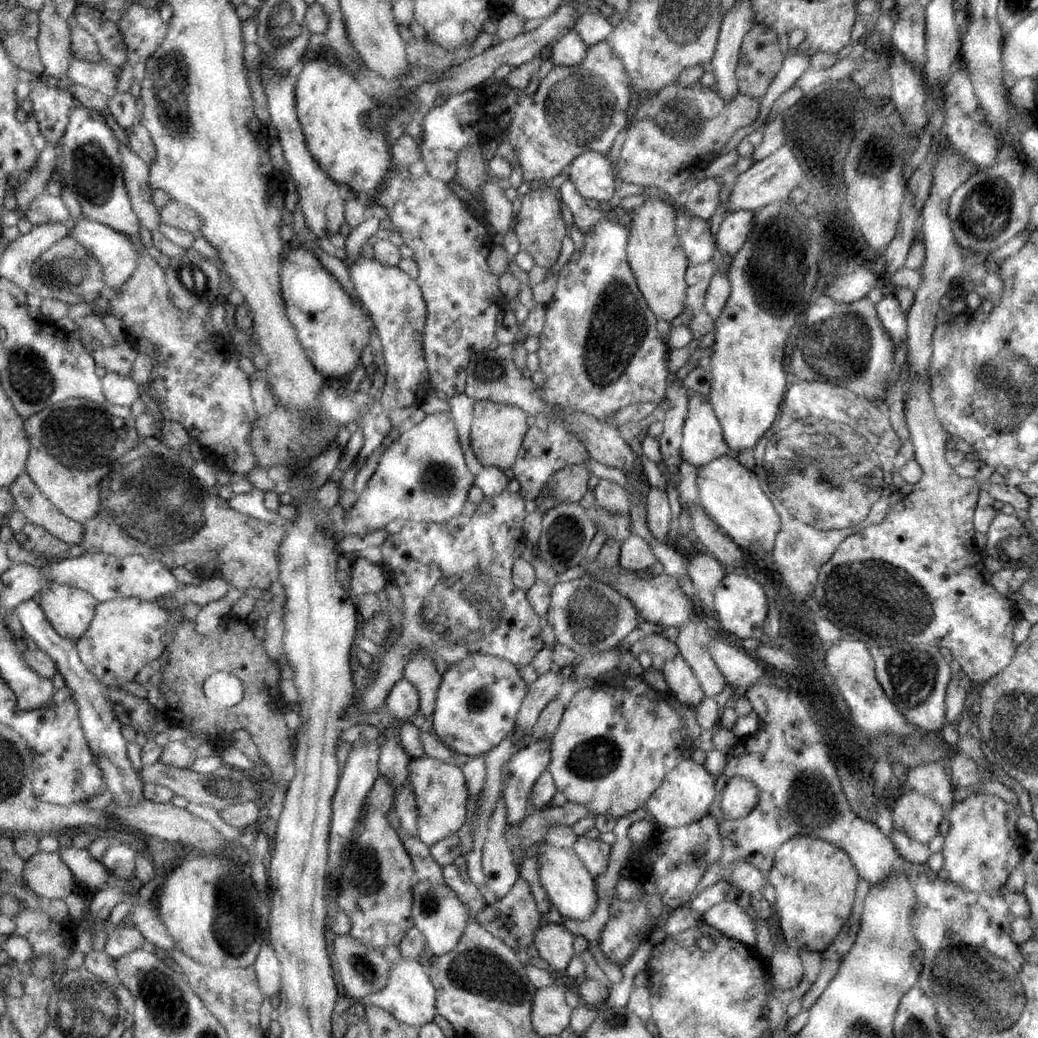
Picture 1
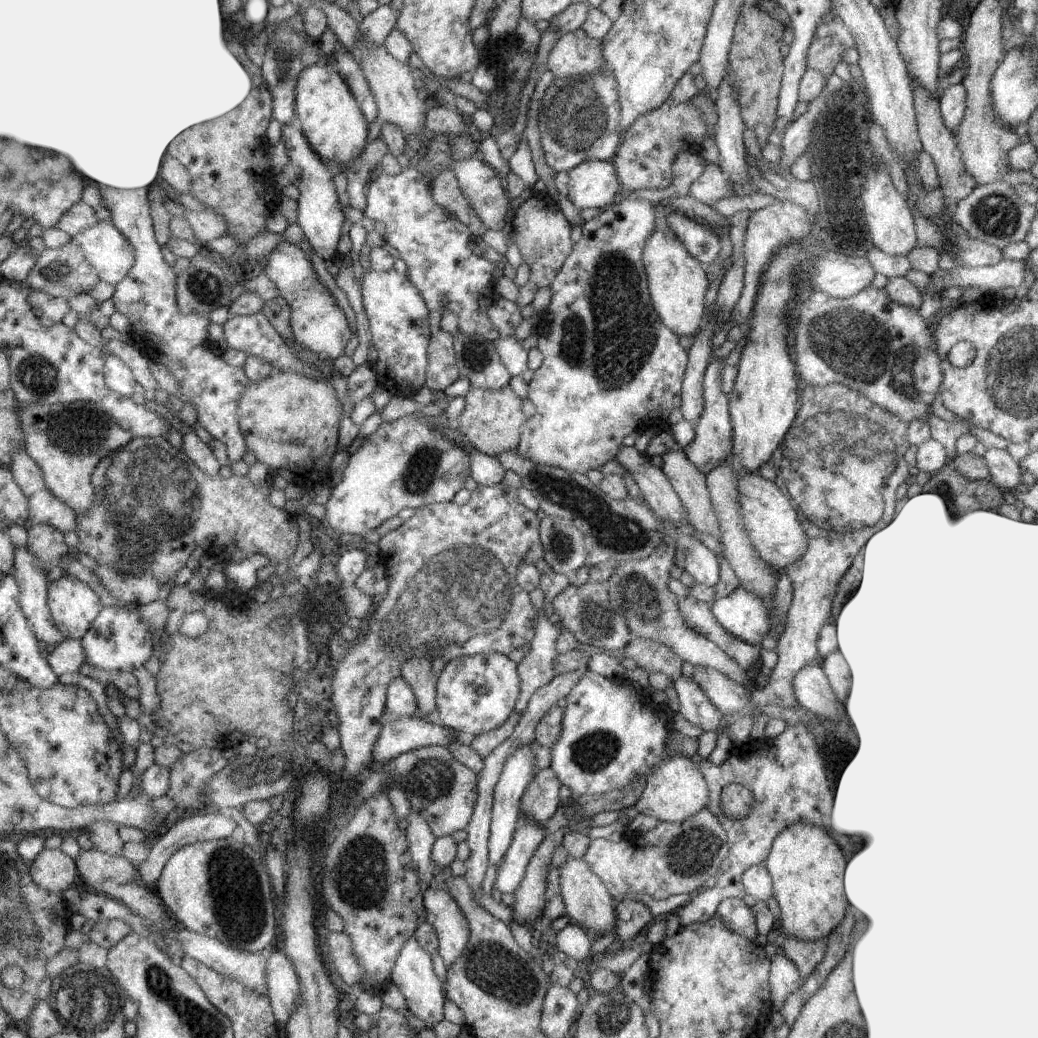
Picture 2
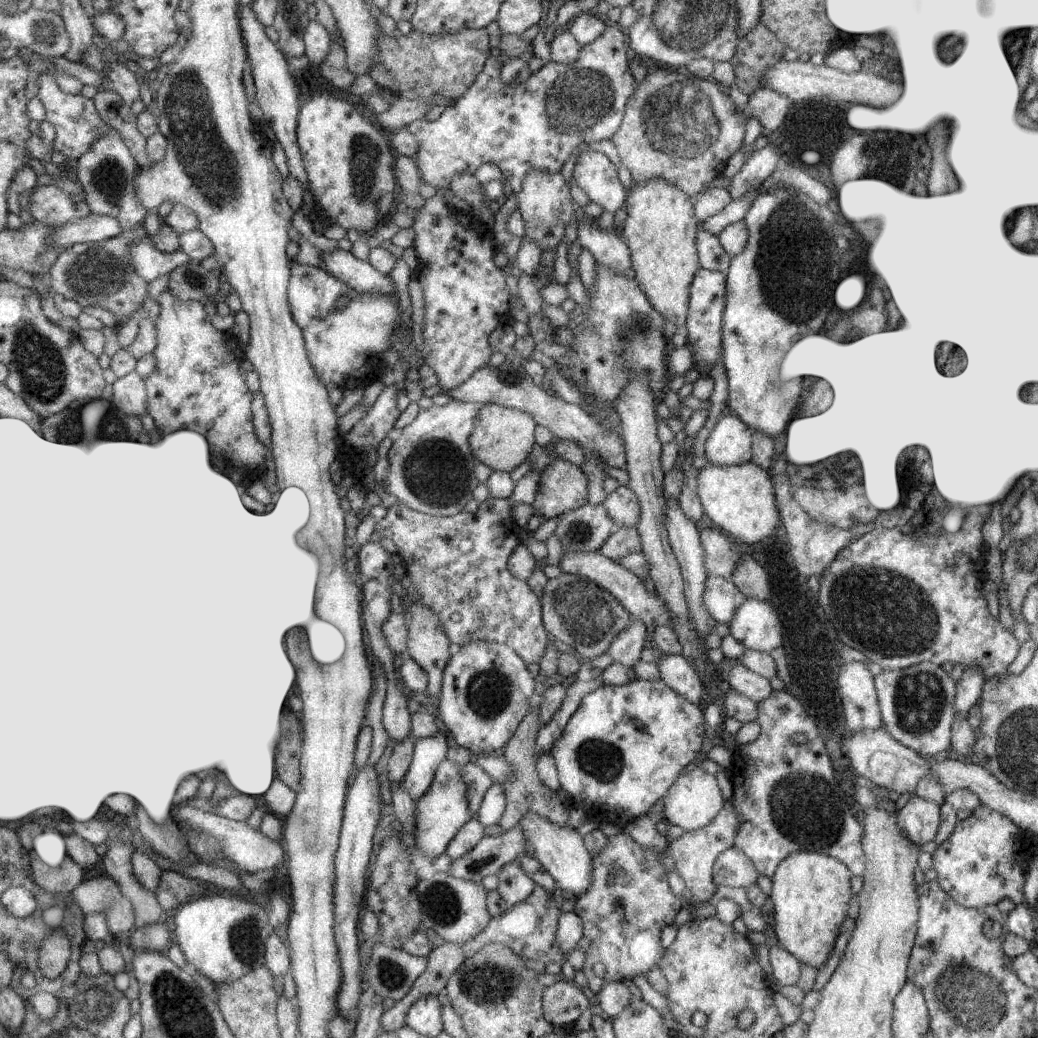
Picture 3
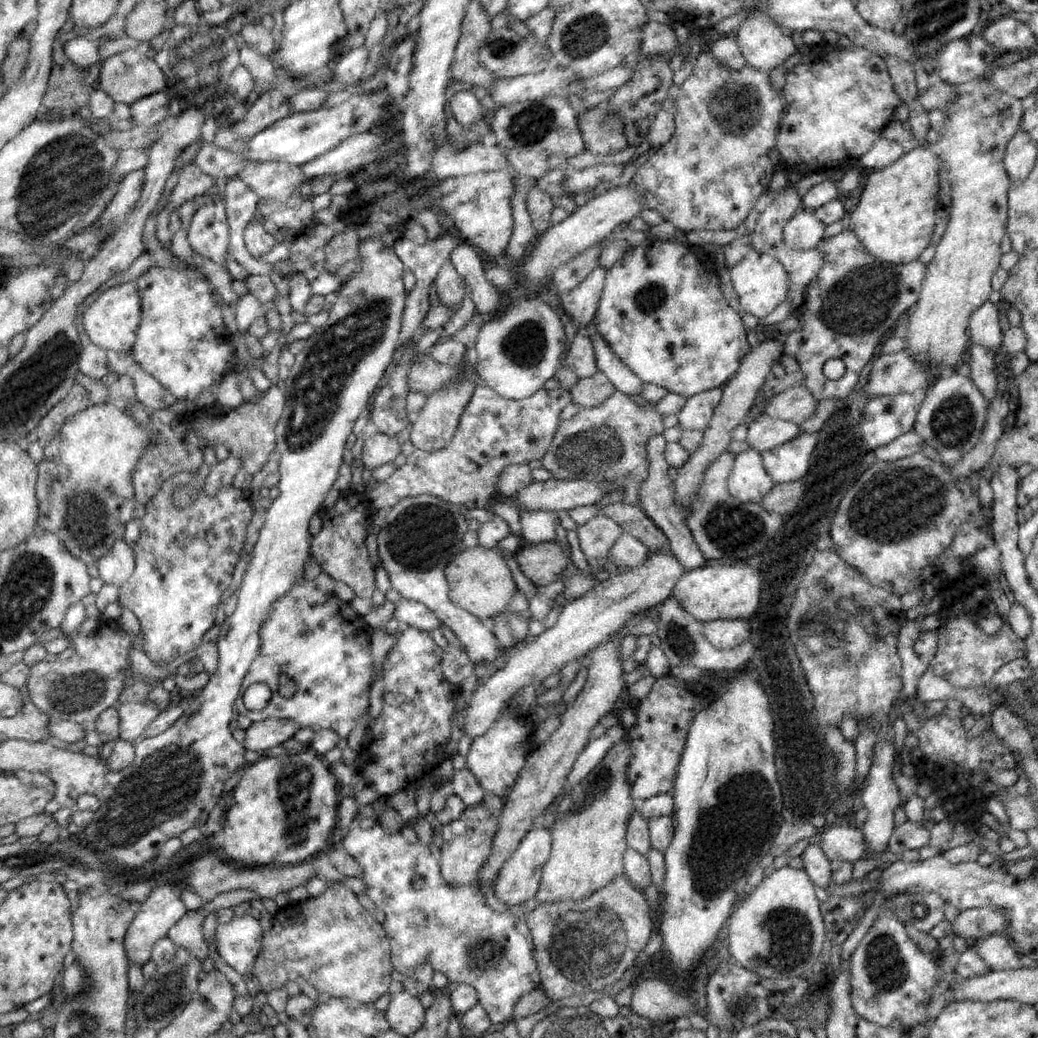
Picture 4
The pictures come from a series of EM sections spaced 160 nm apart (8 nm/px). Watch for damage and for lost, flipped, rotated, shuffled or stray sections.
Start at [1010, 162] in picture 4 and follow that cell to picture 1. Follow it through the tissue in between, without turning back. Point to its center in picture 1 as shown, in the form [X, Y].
[917, 1032]

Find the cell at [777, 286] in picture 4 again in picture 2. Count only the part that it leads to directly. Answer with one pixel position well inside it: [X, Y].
[675, 791]

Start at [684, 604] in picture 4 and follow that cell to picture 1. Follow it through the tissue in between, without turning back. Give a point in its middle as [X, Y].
[728, 493]

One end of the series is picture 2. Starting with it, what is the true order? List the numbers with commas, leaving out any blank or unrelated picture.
2, 1, 3, 4

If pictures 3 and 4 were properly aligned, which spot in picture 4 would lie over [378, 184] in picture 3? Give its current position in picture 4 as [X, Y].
[306, 813]

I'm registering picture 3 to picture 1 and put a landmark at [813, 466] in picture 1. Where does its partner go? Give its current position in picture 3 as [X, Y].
[830, 465]

